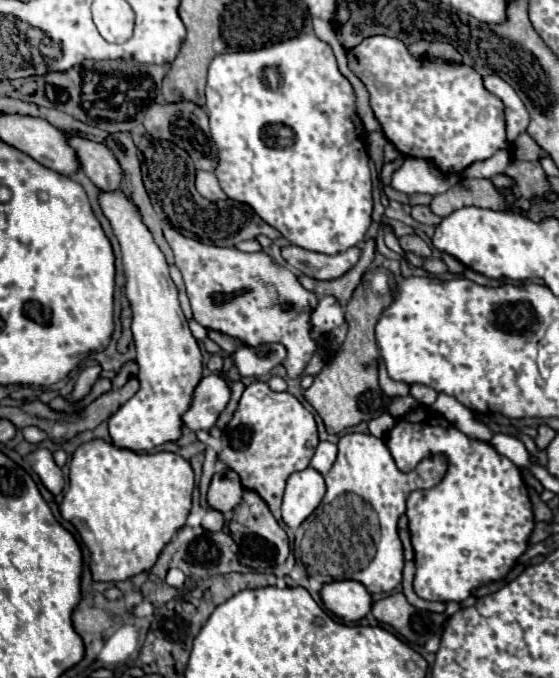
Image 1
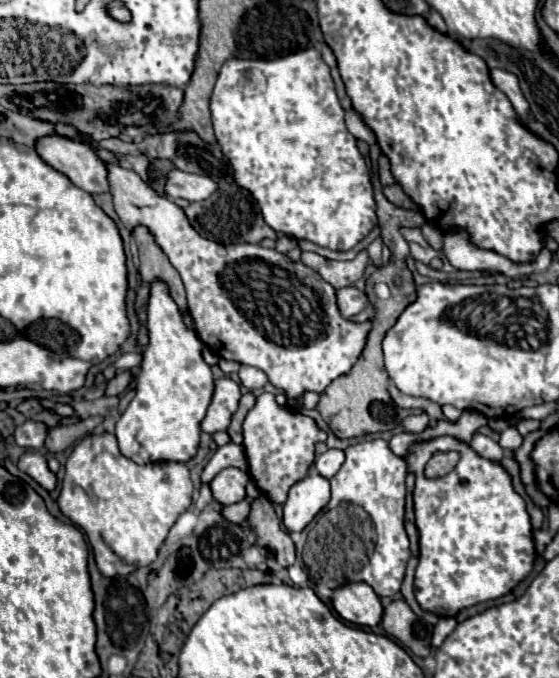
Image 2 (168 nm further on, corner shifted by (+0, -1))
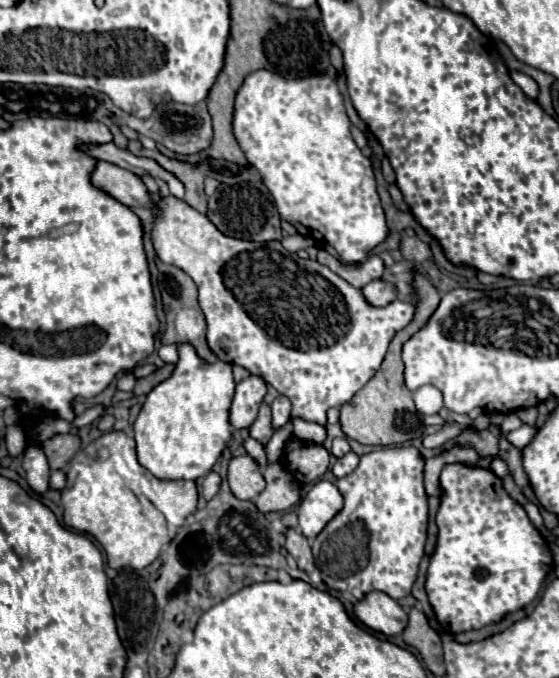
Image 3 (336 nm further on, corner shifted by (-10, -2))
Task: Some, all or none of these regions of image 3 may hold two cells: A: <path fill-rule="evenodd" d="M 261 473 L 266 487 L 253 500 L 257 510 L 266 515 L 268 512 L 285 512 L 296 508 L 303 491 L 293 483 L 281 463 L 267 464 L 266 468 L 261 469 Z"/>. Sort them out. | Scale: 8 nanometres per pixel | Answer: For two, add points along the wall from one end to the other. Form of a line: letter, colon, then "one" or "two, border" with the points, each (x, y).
A: one

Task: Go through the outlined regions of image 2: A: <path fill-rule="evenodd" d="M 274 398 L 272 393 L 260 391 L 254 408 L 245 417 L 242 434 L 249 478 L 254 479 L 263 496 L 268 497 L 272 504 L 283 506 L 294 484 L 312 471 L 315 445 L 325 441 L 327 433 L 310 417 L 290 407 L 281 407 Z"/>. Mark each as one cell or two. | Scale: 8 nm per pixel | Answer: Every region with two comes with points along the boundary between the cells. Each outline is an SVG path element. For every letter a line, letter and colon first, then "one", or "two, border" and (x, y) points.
A: one

